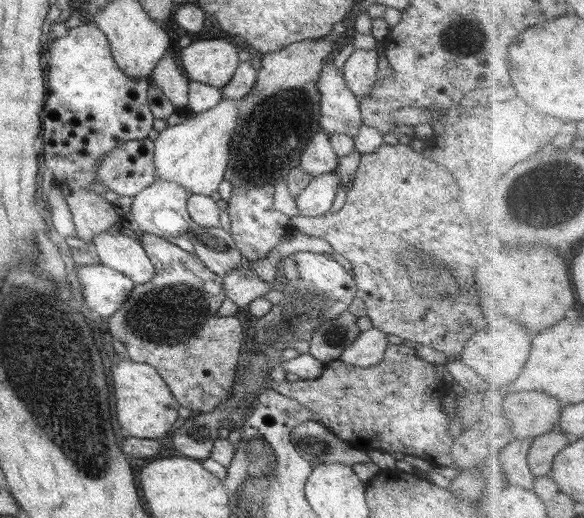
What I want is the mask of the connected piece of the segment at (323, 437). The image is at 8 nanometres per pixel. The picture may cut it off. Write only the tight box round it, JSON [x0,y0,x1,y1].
[290,421,372,468]

